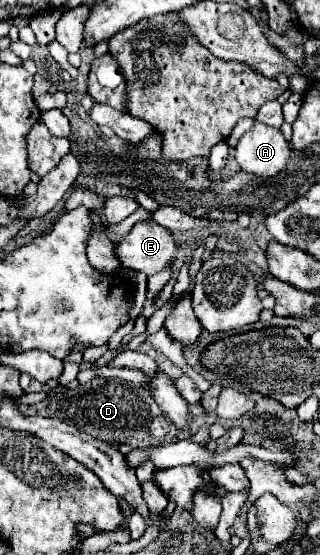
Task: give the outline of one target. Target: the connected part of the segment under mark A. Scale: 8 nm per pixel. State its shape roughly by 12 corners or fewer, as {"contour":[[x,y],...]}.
{"contour":[[255,121],[235,147],[243,171],[277,175],[291,157],[281,129]]}

